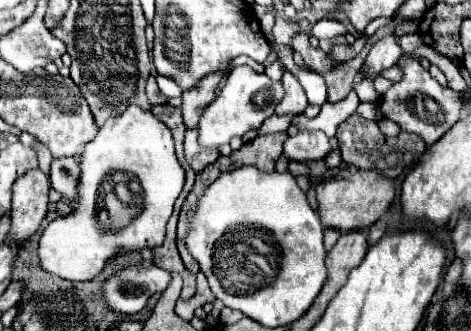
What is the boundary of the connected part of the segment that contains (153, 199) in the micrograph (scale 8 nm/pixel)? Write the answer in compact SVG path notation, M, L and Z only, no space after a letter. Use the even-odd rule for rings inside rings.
M131 105L119 117L107 119L97 135L85 145L81 153L81 201L73 207L73 213L61 221L51 221L39 239L39 259L41 267L57 277L69 281L89 281L105 265L109 257L119 251L135 251L143 247L157 247L165 237L165 223L173 213L173 205L183 189L185 171L175 157L173 137L169 129L151 113L137 105ZM117 173L133 173L135 179L127 179L125 187L129 191L117 193Z

